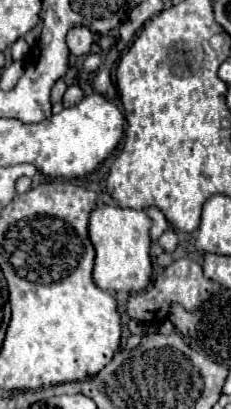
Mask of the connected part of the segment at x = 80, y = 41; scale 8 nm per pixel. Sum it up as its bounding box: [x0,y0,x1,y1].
[67,26,93,56]

